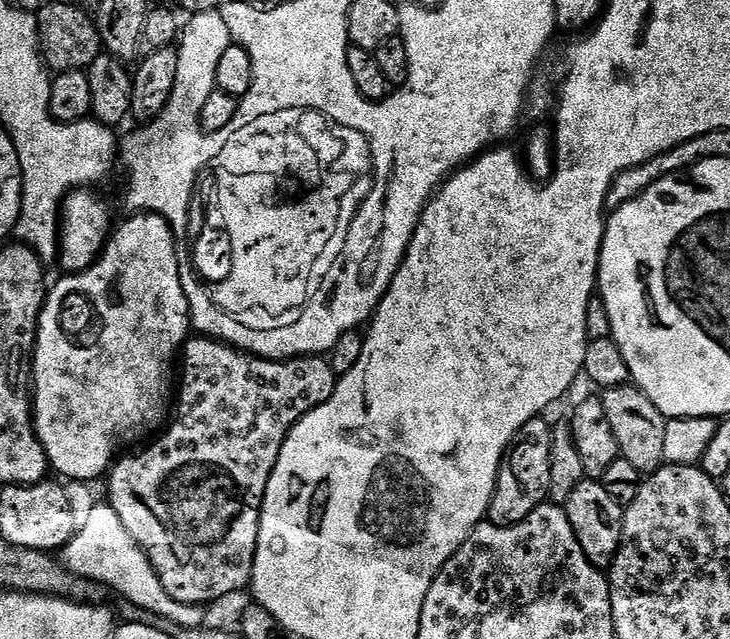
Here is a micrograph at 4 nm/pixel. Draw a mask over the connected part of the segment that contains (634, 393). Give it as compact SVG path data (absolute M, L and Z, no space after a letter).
M627 383L617 388L603 389L602 399L606 406L606 419L610 421L610 430L614 430L614 438L618 438L622 459L630 462L630 466L642 474L651 474L664 467L668 420L660 413L658 406L650 402L648 395Z

